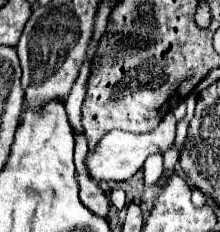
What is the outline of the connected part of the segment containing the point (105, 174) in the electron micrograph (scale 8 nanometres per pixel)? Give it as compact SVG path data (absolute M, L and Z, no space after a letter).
M167 113L161 123L151 131L151 133L123 133L123 131L109 131L101 141L99 145L95 147L95 151L89 151L87 159L85 159L85 165L87 165L87 171L93 179L97 181L125 181L129 177L133 177L145 163L145 159L149 155L155 155L155 153L165 153L173 147L175 143L175 115L173 113Z

